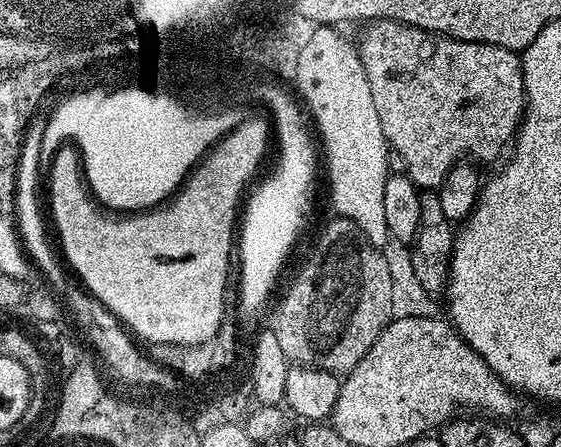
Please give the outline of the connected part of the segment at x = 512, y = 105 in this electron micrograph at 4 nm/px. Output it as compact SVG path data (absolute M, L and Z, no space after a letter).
M371 21L363 29L366 30L363 31L362 42L357 43L356 50L359 61L363 65L364 75L368 79L368 88L372 93L372 102L375 104L376 114L379 115L380 127L383 128L383 135L389 142L389 148L400 151L400 155L404 155L408 176L419 190L437 190L446 177L446 172L467 155L473 158L475 162L494 161L502 152L504 152L503 154L507 152L508 146L517 134L522 114L526 108L522 58L515 50L505 49L499 45L476 43L475 41L455 41L452 37L444 37L437 33L425 33L422 29L417 29L411 25L402 25L399 21Z

